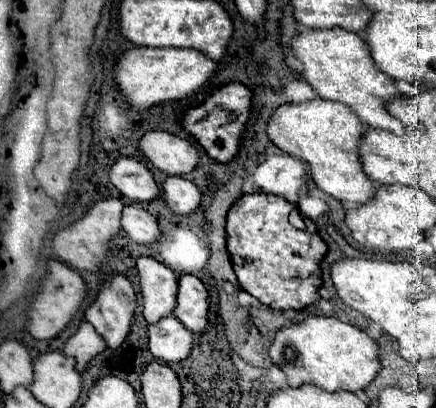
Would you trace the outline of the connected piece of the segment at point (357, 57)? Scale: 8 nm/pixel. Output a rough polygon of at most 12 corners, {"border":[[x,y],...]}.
{"border":[[300,32],[292,48],[320,98],[370,128],[408,128],[386,110],[402,92],[360,34]]}

